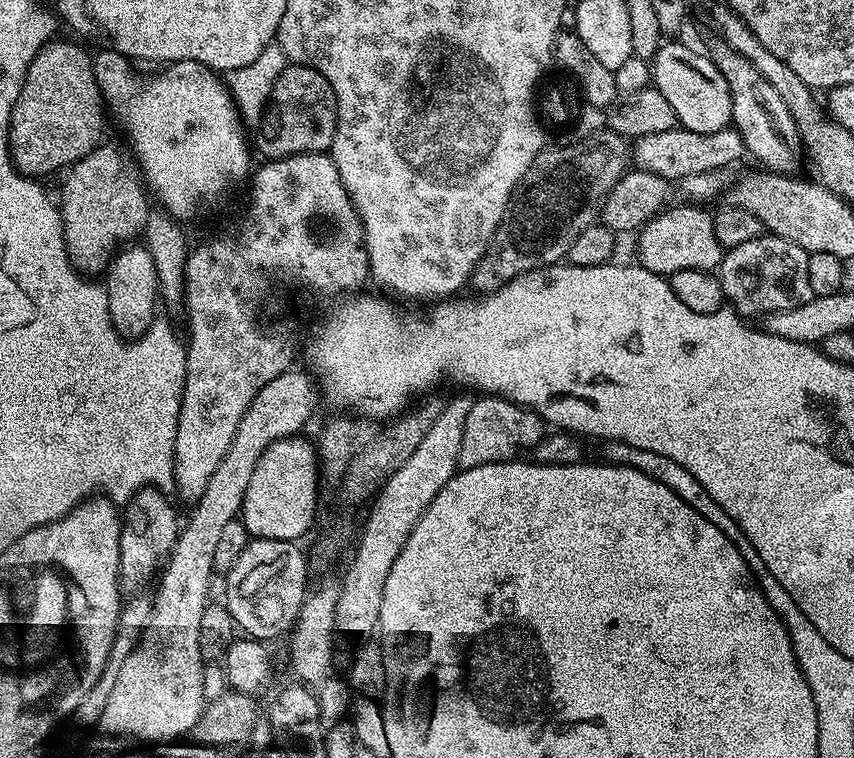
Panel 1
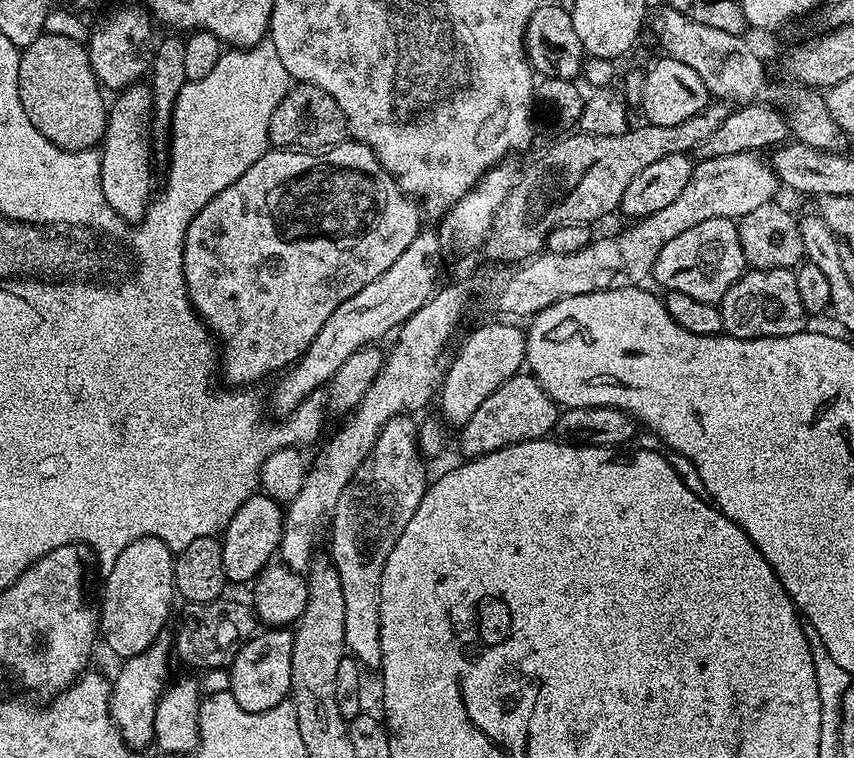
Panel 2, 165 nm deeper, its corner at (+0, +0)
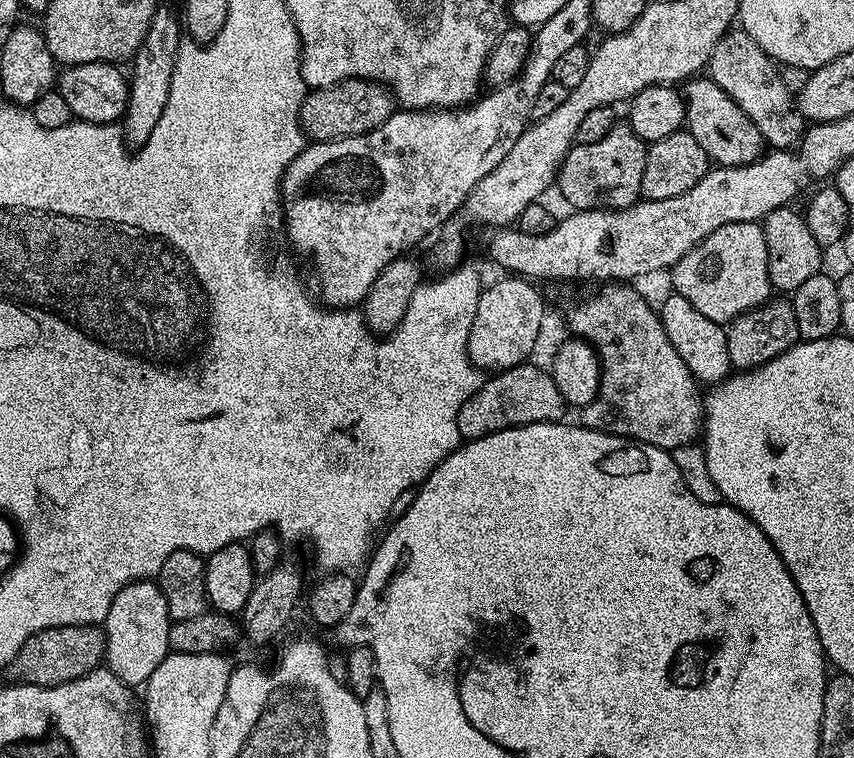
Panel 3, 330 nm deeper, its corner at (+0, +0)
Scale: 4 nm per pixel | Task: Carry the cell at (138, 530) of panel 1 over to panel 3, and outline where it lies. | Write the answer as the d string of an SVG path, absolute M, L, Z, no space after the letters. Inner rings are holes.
M151 579L130 580L125 583L122 590L118 590L118 594L114 598L114 602L110 602L110 614L106 614L102 625L104 634L104 654L106 657L106 667L108 671L129 686L144 686L154 670L168 656L170 649L168 647L168 625L170 617L168 607L166 606L166 598L162 598L162 590L159 583L153 582Z

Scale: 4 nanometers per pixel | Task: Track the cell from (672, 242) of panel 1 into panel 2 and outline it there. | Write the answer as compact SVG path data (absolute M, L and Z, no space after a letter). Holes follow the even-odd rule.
M710 218L706 222L698 222L698 226L690 226L683 234L678 234L671 242L666 242L662 250L658 250L656 261L652 267L651 279L661 284L661 289L678 294L690 294L690 298L698 298L698 302L719 305L720 299L738 282L738 278L746 271L742 242L736 229L737 221L726 218Z

